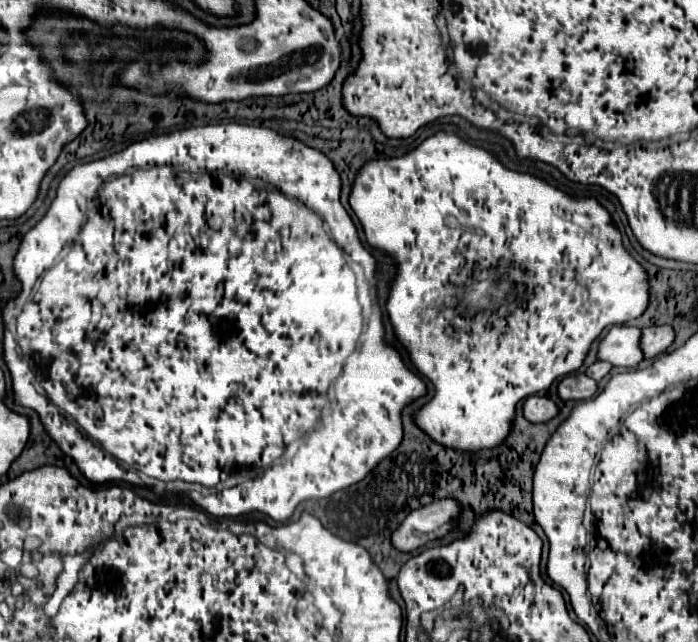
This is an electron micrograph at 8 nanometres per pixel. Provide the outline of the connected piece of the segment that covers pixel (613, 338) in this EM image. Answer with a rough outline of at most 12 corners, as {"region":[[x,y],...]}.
{"region":[[613,326],[599,360],[635,368],[643,358],[641,328]]}

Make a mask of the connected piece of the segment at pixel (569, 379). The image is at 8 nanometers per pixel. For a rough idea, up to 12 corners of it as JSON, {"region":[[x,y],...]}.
{"region":[[571,374],[559,382],[561,400],[589,400],[597,382],[587,374]]}

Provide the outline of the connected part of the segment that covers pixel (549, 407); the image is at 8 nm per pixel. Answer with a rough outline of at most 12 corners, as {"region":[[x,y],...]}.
{"region":[[529,396],[523,414],[529,422],[549,422],[559,406],[547,396]]}

